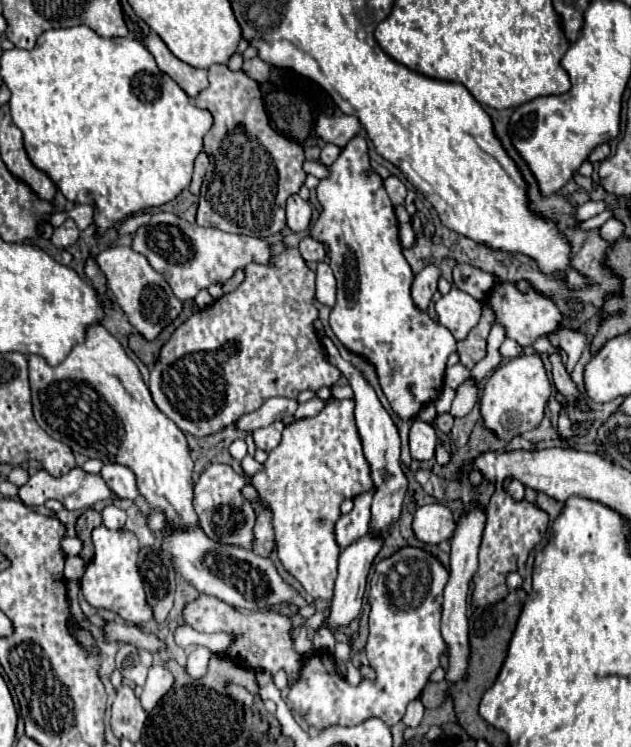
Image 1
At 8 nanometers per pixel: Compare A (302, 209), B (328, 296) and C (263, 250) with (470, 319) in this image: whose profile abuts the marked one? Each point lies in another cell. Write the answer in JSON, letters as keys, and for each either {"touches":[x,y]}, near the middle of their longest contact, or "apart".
{"A":"apart","B":"apart","C":"apart"}

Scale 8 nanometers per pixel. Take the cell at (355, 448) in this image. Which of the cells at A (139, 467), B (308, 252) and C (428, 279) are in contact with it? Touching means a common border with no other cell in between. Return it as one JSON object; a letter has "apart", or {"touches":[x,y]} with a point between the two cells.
{"A":"apart","B":"apart","C":"apart"}

